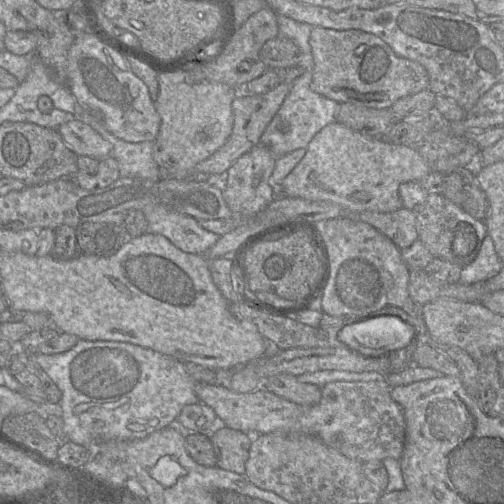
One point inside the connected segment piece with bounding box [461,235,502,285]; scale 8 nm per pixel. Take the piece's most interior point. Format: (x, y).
(487, 264)

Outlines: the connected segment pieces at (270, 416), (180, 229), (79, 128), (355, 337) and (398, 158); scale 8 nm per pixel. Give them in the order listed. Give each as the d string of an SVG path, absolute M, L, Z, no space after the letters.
M386 380L330 382L321 388L322 397L320 402L312 406L293 403L265 389L237 393L221 385L196 383L194 390L199 402L212 408L222 426L247 434L288 433L312 435L344 456L361 462L382 461L386 458L400 459L403 453L406 428L405 417L402 408L392 399L392 388Z
M147 204L141 211L147 220L147 233L166 237L175 247L185 253L205 254L219 238L216 234L201 227L192 217L163 204Z
M74 119L61 125L57 131L68 148L78 156L101 160L111 155L112 144L84 122Z
M397 316L368 317L346 325L339 333L347 348L367 357L412 349L416 336L415 328Z
M334 121L314 136L304 158L281 182L277 197L286 195L332 202L341 206L347 215L364 211L394 212L403 207L399 186L404 182L420 182L430 172L415 148L369 137Z

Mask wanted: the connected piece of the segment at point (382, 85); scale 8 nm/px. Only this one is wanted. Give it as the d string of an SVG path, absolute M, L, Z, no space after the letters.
M315 26L309 38L313 55L312 91L337 101L368 108L392 108L401 98L429 87L429 75L418 62L400 57L378 36L361 30L333 30Z

